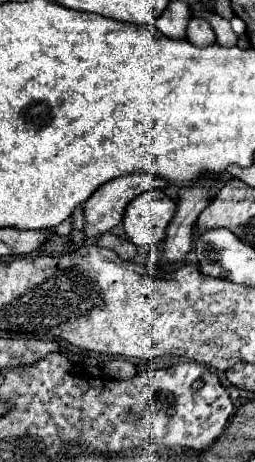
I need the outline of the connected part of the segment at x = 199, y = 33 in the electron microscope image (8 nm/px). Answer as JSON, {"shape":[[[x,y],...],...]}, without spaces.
{"shape":[[[190,18],[188,28],[186,28],[186,40],[192,42],[194,46],[208,46],[216,40],[214,30],[210,28],[210,24],[204,18]]]}

